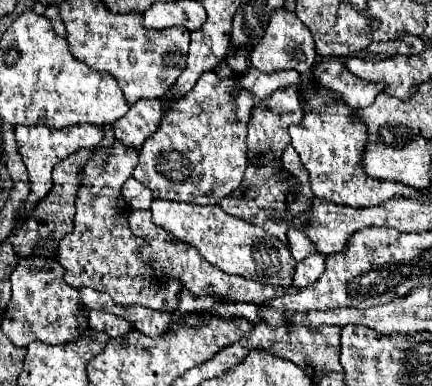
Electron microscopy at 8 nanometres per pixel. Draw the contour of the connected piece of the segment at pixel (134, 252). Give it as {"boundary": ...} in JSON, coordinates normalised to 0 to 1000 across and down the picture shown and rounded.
{"boundary":[[[266,360],[252,381],[215,391],[183,448],[188,479],[174,521],[174,593],[137,624],[132,676],[150,692],[150,728],[164,744],[192,738],[252,759],[257,775],[280,790],[336,790],[350,801],[400,806],[410,795],[405,775],[419,754],[419,733],[410,733],[410,723],[391,723],[387,712],[363,712],[345,681],[322,671],[322,640],[331,640],[331,624],[303,609],[294,578],[303,541],[285,521],[280,484],[289,464],[303,459],[317,417],[322,386],[308,386],[275,360]]]}

